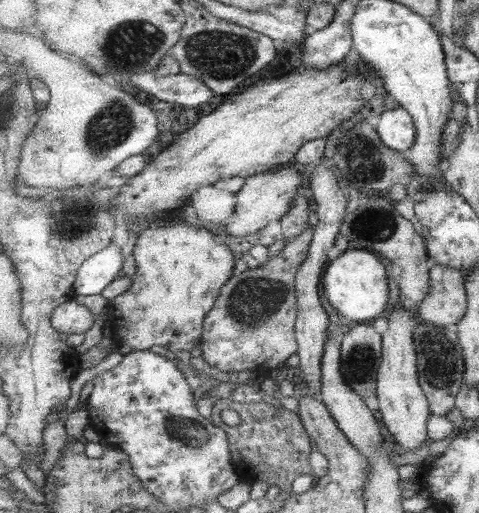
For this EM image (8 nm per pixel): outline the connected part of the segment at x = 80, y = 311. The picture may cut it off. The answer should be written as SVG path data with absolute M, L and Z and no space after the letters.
M73 299L53 310L51 324L60 333L84 334L95 325L96 318L89 307Z

